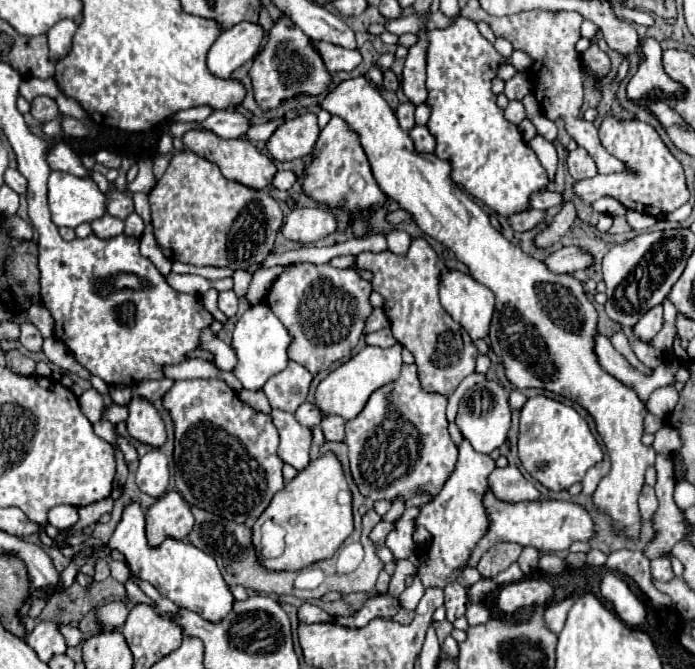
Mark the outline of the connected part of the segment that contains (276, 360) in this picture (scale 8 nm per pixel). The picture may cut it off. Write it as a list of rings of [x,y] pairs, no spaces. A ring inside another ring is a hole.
[[[261,302],[251,306],[237,322],[233,330],[233,350],[237,354],[237,366],[233,374],[241,380],[243,388],[257,390],[265,384],[265,380],[277,372],[281,372],[289,362],[289,344],[293,342],[293,336],[289,330],[281,324],[281,320],[273,314],[273,310]]]

